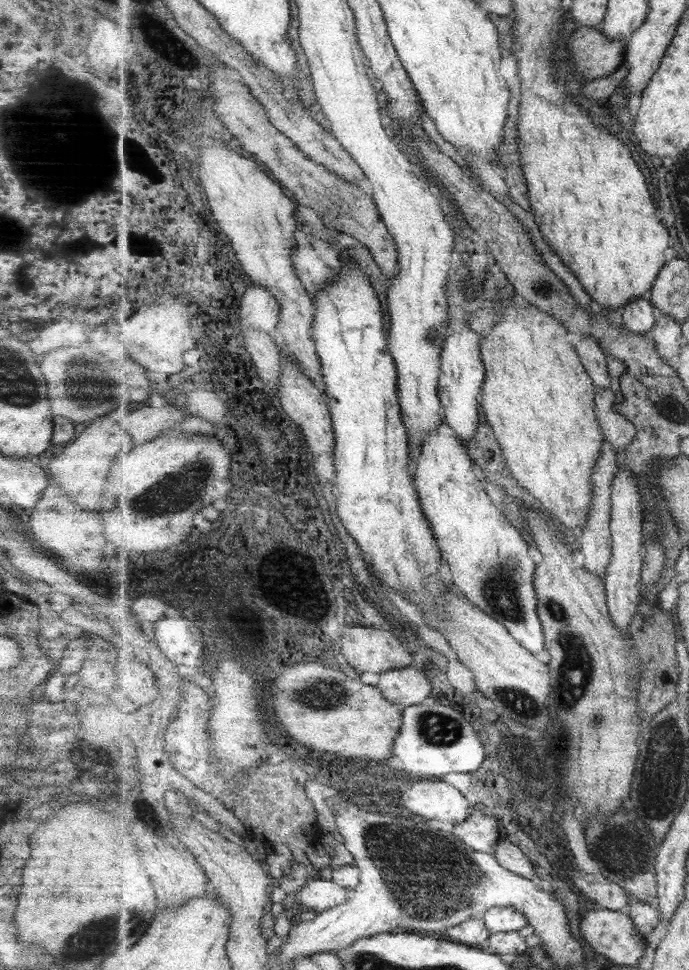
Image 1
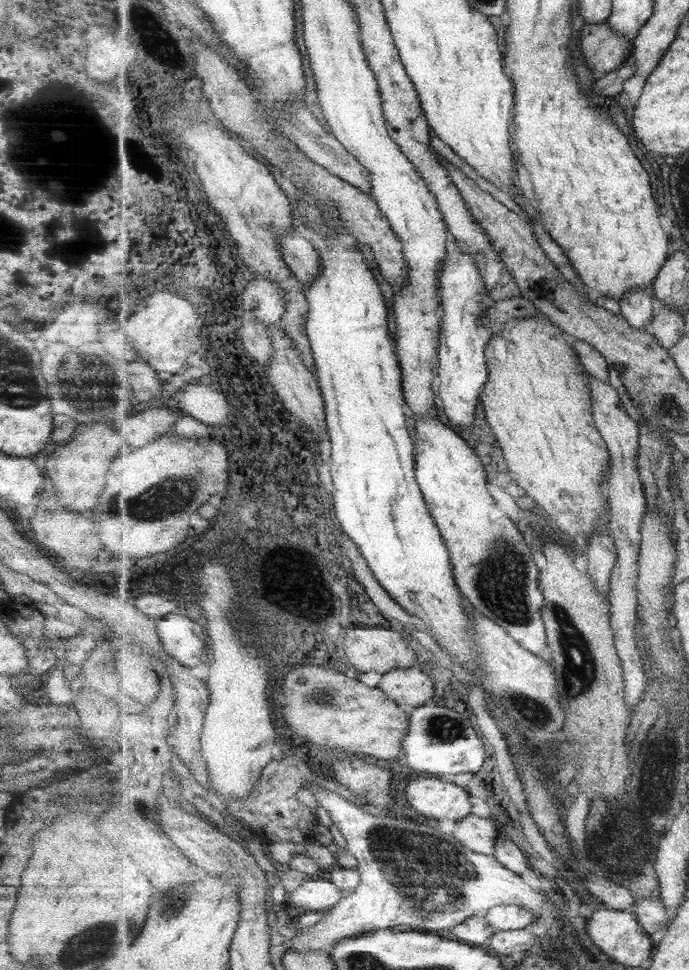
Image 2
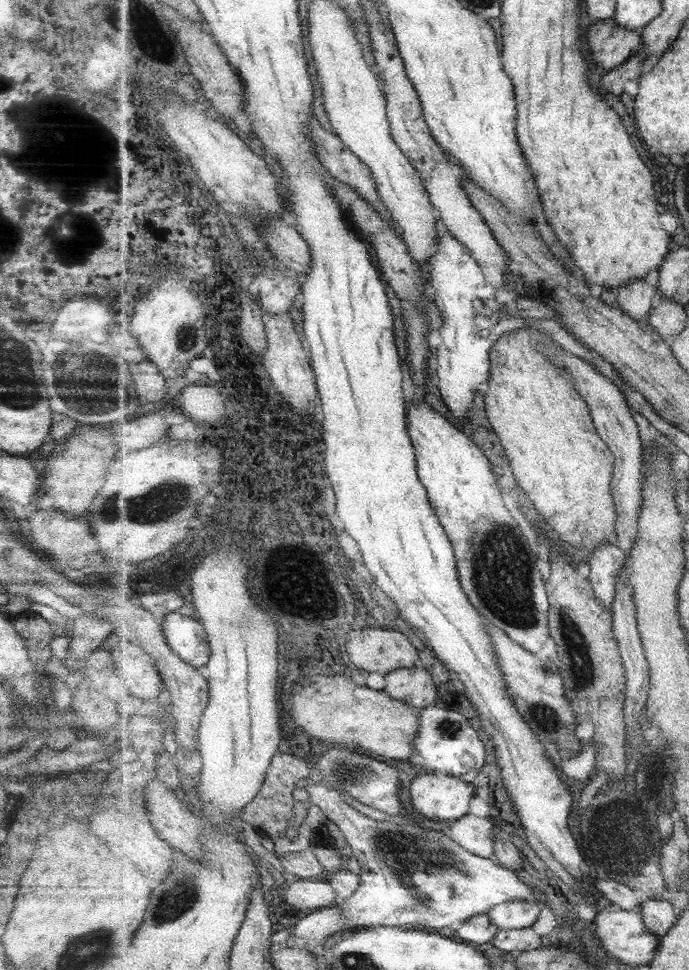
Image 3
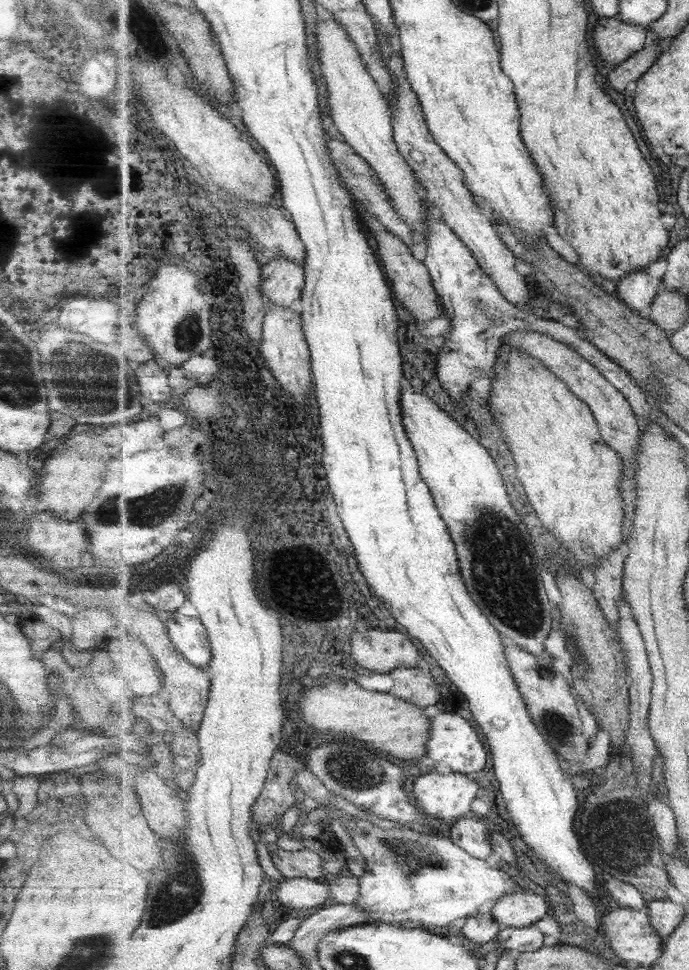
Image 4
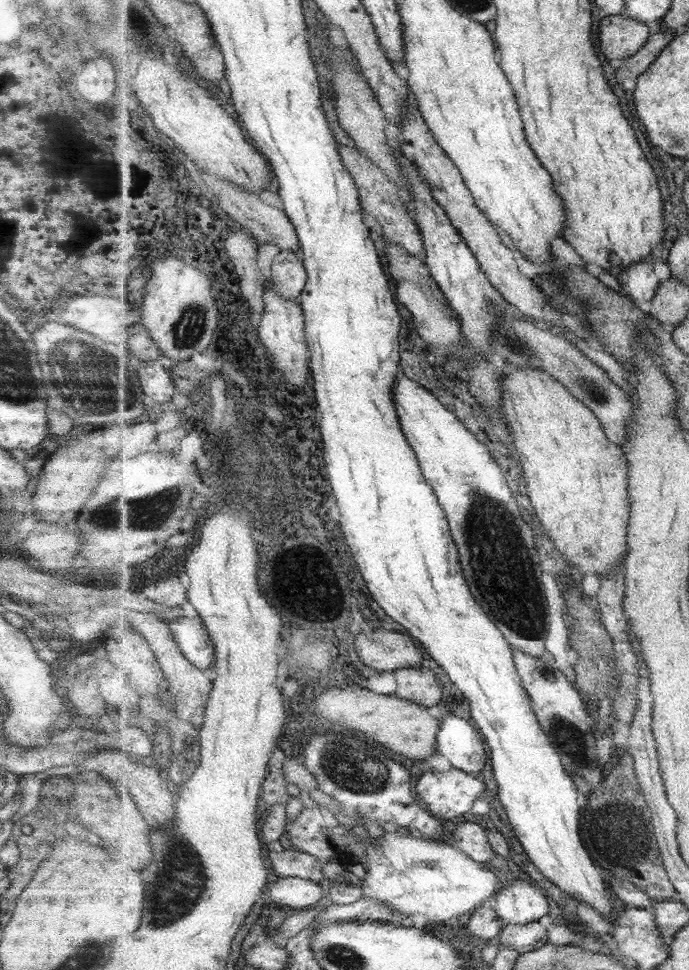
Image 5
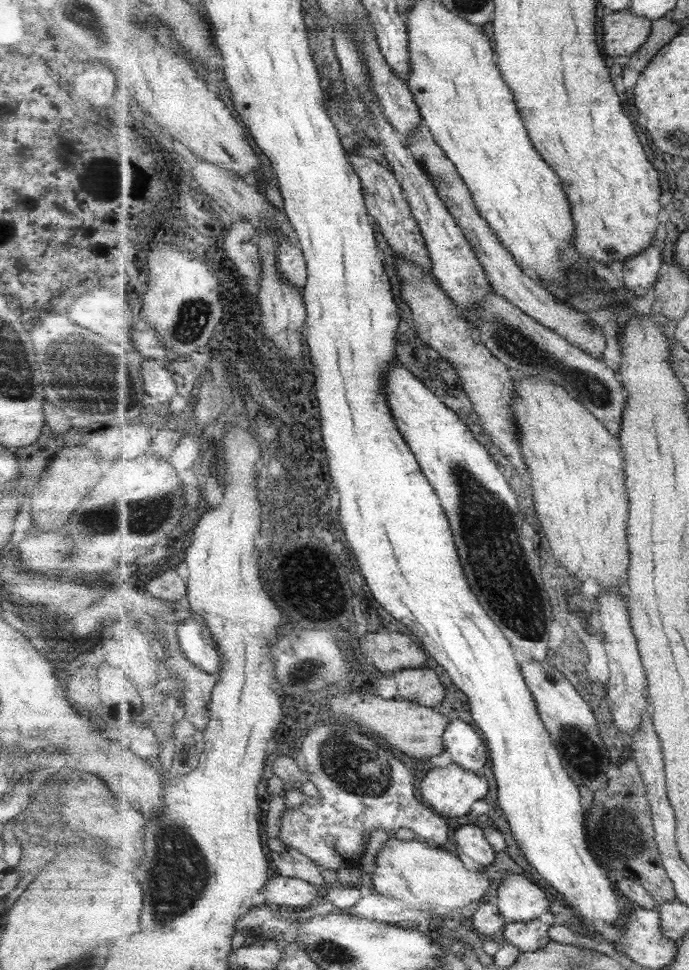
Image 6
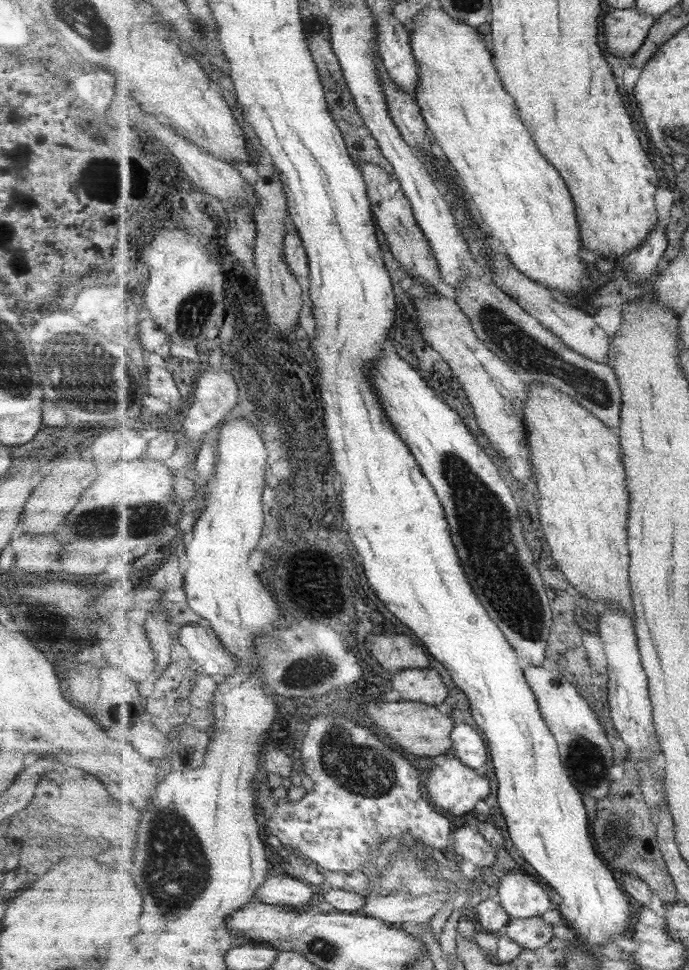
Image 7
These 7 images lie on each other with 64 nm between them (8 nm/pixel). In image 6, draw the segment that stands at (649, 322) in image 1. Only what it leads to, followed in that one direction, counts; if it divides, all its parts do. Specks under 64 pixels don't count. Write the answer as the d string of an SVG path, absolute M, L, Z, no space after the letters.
M652 244L646 251L627 259L624 263L624 286L631 289L636 297L647 296L649 290L655 287L659 270L664 264L661 247L659 244Z

